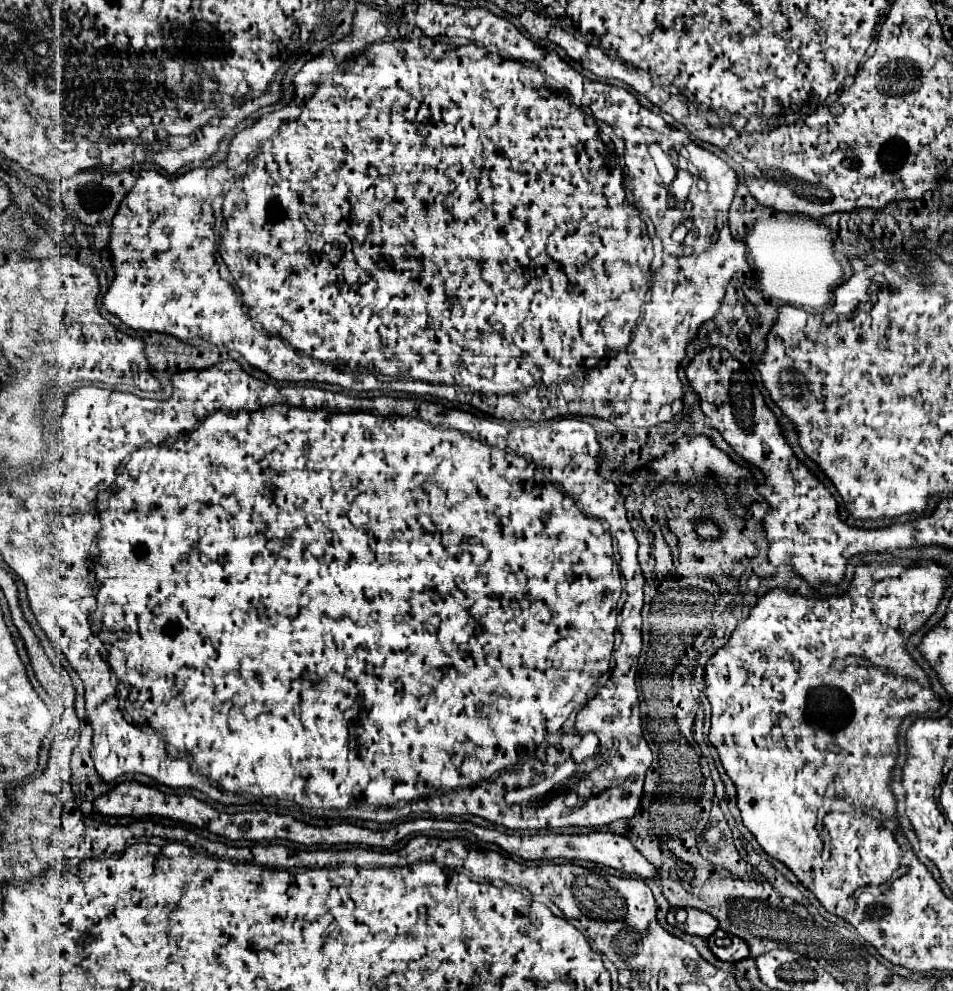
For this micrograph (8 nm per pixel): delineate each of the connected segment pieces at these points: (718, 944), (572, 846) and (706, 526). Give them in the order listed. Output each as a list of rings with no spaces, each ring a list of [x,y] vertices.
[[[716,929],[710,937],[708,937],[708,945],[710,951],[720,959],[720,961],[728,961],[728,963],[738,963],[742,959],[748,957],[748,945],[744,943],[744,939],[726,933],[722,929]]]
[[[494,831],[494,843],[498,843],[504,851],[518,855],[522,859],[556,859],[556,857],[584,859],[584,861],[604,863],[628,875],[640,875],[642,879],[658,879],[658,869],[646,861],[646,857],[630,843],[630,839],[610,831],[594,831],[588,835],[559,835],[548,832],[534,835],[506,835]]]
[[[704,519],[704,521],[698,525],[696,531],[698,531],[698,537],[700,537],[700,539],[710,539],[710,537],[716,539],[716,537],[720,535],[720,531],[718,531],[708,519]]]

